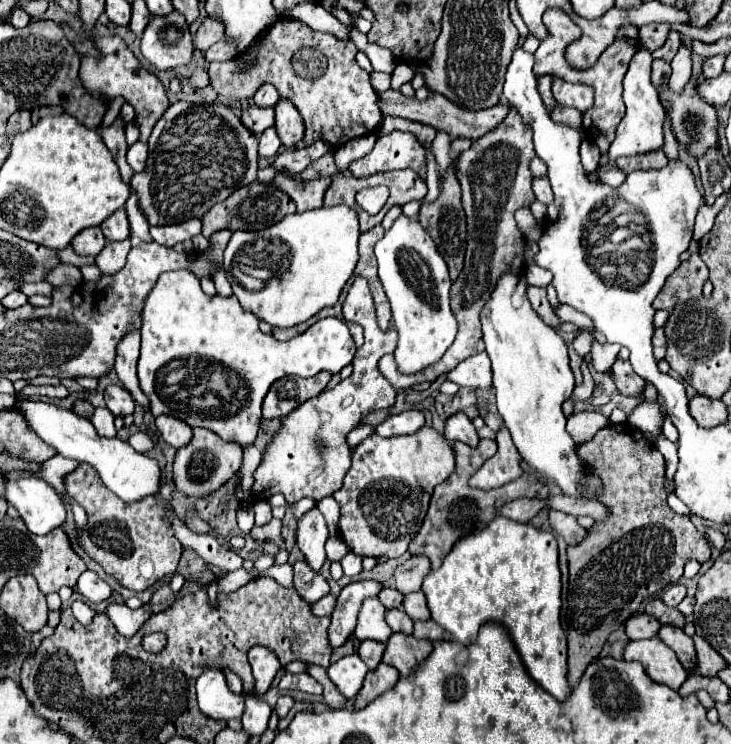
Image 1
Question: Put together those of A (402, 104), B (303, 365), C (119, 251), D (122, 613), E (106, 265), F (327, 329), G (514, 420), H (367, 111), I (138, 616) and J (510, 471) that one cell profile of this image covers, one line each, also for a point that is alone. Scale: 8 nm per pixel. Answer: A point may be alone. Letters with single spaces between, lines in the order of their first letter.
A
B F
C E
D I
G
H
J

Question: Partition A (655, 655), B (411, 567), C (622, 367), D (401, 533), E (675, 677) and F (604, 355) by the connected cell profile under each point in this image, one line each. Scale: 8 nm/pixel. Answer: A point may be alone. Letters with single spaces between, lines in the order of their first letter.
A E
B
C
D
F

